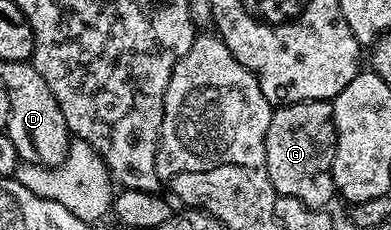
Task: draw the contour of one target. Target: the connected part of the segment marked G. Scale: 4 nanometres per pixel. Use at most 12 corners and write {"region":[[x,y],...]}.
{"region":[[332,101],[276,107],[267,172],[280,197],[335,198]]}

